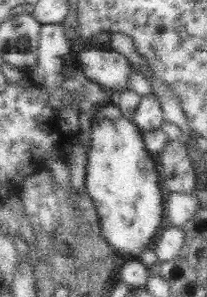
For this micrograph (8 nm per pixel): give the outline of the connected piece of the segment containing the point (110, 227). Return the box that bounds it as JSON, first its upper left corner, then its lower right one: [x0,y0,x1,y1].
[86,104,168,259]

